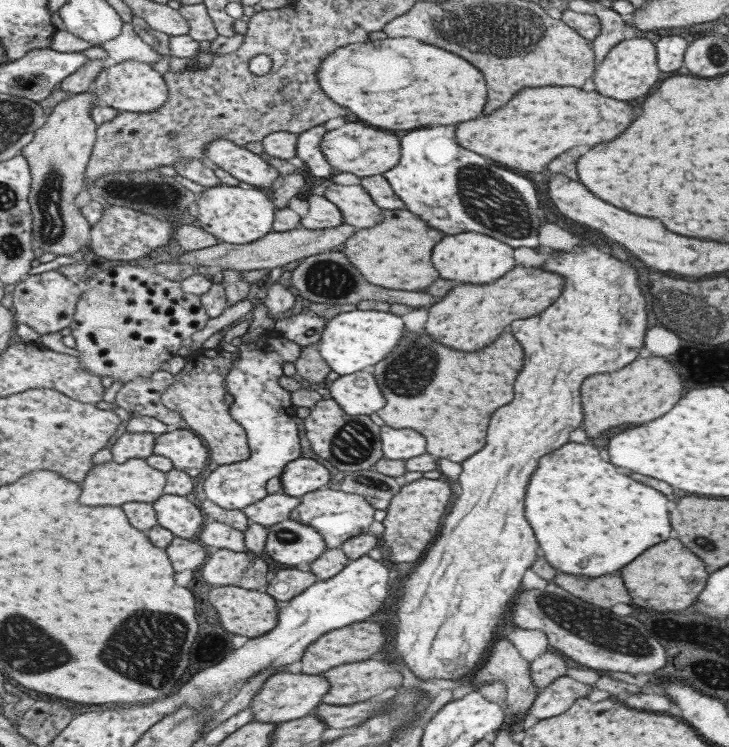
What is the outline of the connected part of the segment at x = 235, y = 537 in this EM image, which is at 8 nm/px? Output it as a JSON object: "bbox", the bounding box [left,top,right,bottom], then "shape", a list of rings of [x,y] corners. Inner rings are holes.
{"bbox":[196,520,246,552],"shape":[[[213,520],[209,524],[202,526],[196,541],[208,549],[208,551],[227,549],[239,552],[246,550],[242,532]]]}

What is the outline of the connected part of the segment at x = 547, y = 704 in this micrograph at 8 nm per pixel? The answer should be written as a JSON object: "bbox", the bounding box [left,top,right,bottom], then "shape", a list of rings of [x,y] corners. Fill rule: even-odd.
{"bbox":[526,676,591,721],"shape":[[[561,676],[537,691],[537,697],[533,699],[526,715],[535,716],[540,721],[563,714],[573,701],[587,696],[589,690],[591,690],[591,685],[581,684],[569,676]]]}

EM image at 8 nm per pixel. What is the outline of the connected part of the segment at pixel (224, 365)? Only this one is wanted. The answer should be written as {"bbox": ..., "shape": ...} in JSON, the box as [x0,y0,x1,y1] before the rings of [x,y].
{"bbox":[160,348,250,466],"shape":[[[196,348],[195,354],[185,357],[183,368],[173,375],[173,384],[169,384],[160,396],[160,403],[178,412],[187,423],[187,428],[205,442],[208,458],[219,466],[247,460],[250,455],[243,427],[231,417],[230,405],[223,402],[227,394],[223,380],[235,357],[235,354],[222,348]]]}

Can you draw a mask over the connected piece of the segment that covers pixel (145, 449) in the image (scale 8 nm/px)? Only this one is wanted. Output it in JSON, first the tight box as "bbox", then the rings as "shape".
{"bbox":[111,433,156,464],"shape":[[[123,433],[111,446],[111,460],[121,464],[130,458],[146,459],[152,453],[156,437],[151,433]]]}

